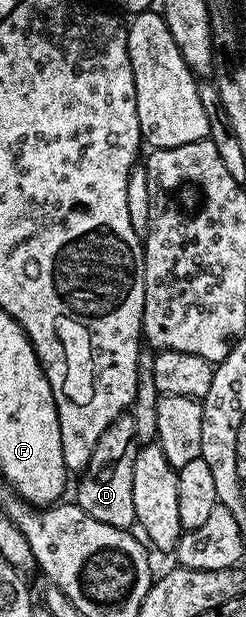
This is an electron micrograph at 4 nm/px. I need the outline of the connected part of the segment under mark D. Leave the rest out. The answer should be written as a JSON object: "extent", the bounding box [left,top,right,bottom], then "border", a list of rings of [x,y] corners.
{"extent":[74,414,138,528],"border":[[[131,414],[119,415],[98,437],[98,445],[94,445],[94,453],[88,462],[88,470],[83,472],[80,488],[76,491],[74,502],[82,508],[94,521],[102,521],[102,525],[131,528],[136,523],[134,513],[134,457],[138,450],[138,440],[134,433],[134,421]]]}

